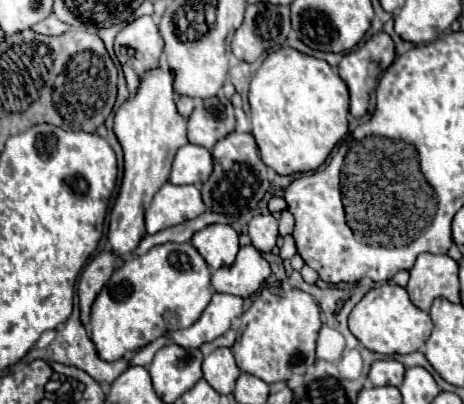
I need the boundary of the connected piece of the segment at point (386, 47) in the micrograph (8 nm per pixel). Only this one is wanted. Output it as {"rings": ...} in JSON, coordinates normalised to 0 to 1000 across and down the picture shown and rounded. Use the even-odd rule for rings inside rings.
{"rings":[[[813,79],[808,89],[800,89],[782,114],[748,129],[735,153],[731,153],[731,188],[744,198],[752,233],[756,233],[756,282],[765,292],[778,292],[791,277],[791,257],[795,257],[795,233],[800,223],[813,213],[817,188],[843,163],[843,153],[851,149],[851,104],[843,99],[838,84],[830,79]]]}

